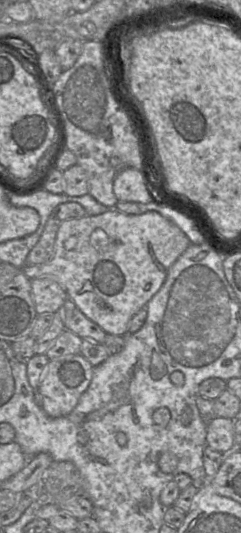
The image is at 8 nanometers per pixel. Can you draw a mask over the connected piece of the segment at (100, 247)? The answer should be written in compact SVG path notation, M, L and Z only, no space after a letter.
M116 209L95 216L67 219L57 231L53 258L44 264L25 264L21 269L29 279L47 277L66 291L68 299L106 333L125 336L131 318L162 287L169 268L190 246L191 242L184 232L175 224L157 212L131 215Z

